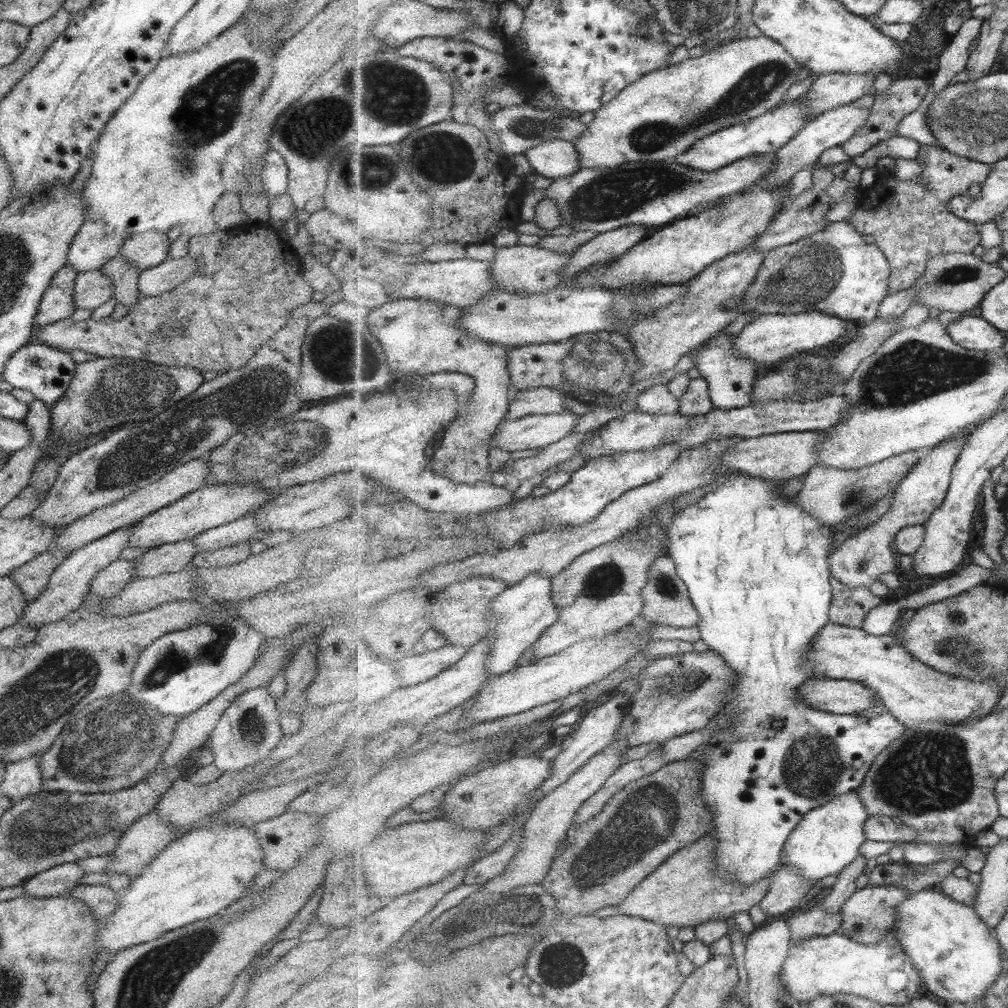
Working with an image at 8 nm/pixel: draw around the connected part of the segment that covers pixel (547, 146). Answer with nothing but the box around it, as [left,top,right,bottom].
[525,139,582,179]

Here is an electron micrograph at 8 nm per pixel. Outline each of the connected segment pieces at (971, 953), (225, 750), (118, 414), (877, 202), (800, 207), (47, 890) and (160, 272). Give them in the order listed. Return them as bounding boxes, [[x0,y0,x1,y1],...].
[[895,888,1005,1004],[208,686,284,772],[50,357,204,443],[849,145,996,295],[752,169,837,251],[23,863,85,898],[138,253,198,296]]

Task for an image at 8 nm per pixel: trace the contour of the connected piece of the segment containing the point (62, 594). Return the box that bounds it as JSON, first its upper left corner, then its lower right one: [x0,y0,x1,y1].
[17,522,138,628]

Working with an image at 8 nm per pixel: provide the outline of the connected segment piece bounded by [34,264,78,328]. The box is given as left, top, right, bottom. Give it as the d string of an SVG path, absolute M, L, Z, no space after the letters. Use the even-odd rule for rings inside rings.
M67 264L56 272L50 287L40 299L40 305L38 305L38 311L34 317L36 328L72 316L76 310L76 304L74 304L76 275L78 275L78 270L74 270L72 266Z

